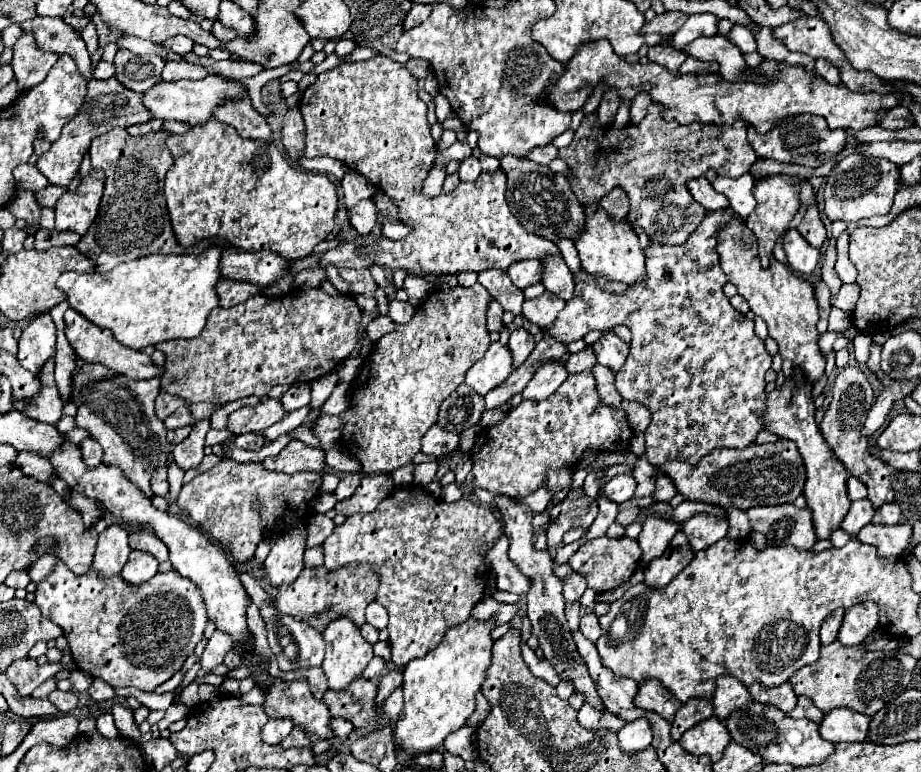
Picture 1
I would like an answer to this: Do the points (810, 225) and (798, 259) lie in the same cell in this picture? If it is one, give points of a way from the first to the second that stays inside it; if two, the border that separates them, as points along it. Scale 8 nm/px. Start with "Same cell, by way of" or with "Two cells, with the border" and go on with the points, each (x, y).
Two cells, with the border (797, 229), (801, 233), (801, 236), (803, 236), (803, 238), (805, 238), (805, 240), (809, 242), (809, 244), (812, 244), (815, 248), (819, 249)

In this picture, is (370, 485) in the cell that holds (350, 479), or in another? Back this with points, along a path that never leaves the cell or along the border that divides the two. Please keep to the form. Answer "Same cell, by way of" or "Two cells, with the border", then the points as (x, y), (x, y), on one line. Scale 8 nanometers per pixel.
Two cells, with the border (338, 501), (348, 500), (355, 493), (355, 490), (359, 487), (362, 478)

